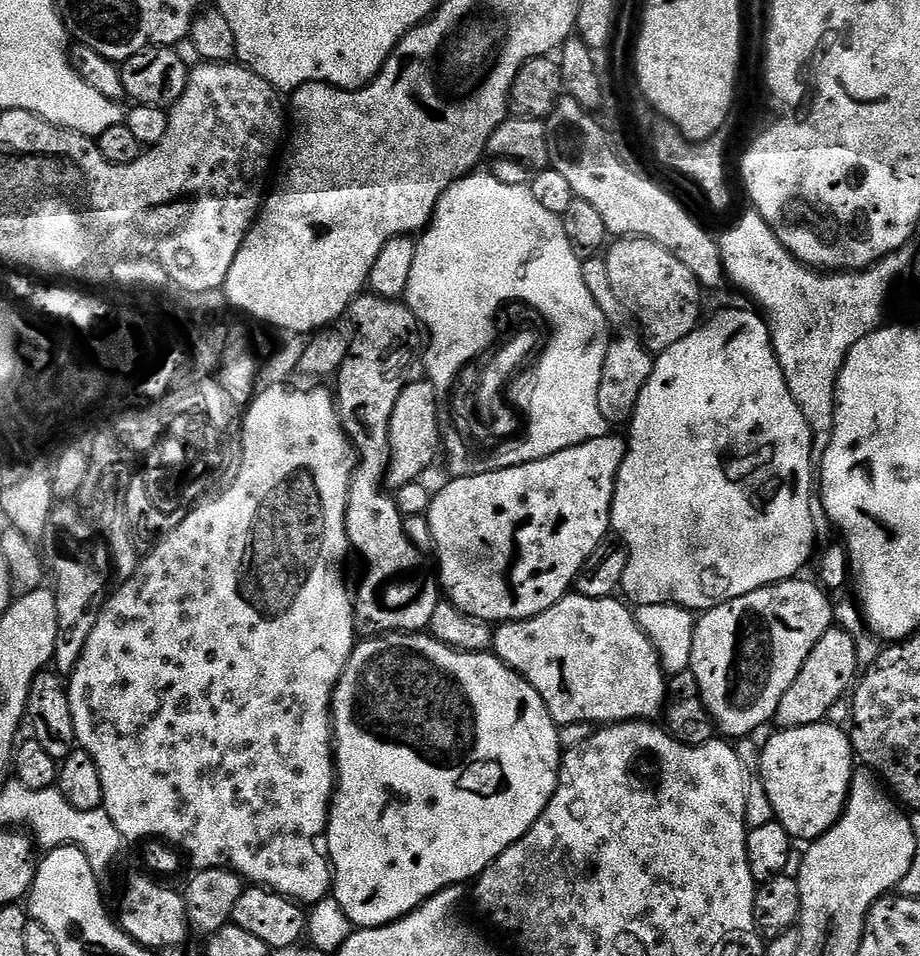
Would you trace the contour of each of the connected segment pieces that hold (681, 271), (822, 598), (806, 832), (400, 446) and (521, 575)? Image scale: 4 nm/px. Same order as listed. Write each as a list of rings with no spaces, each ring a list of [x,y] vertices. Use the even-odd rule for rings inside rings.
[[[620,238],[607,249],[606,270],[618,302],[622,302],[633,321],[636,319],[644,327],[643,339],[649,352],[664,353],[701,323],[702,285],[672,249],[647,238]]]
[[[793,578],[783,580],[780,584],[771,584],[765,588],[754,590],[750,594],[746,594],[742,598],[734,598],[725,604],[719,604],[717,608],[707,609],[703,613],[704,616],[699,617],[696,633],[693,638],[693,654],[690,670],[696,675],[696,681],[700,687],[700,693],[704,698],[704,705],[708,707],[709,715],[712,717],[715,727],[720,728],[725,737],[732,736],[748,736],[751,732],[756,732],[763,726],[767,720],[771,721],[775,717],[778,710],[778,702],[782,702],[782,696],[786,694],[786,690],[790,690],[790,686],[794,682],[794,678],[798,678],[798,670],[802,670],[802,666],[806,662],[806,658],[810,654],[810,650],[814,650],[814,646],[818,646],[818,642],[822,638],[822,634],[826,634],[826,630],[833,627],[832,620],[832,604],[828,601],[829,593],[825,591],[819,583],[804,580],[805,578]]]
[[[831,722],[776,730],[760,756],[760,780],[772,802],[775,819],[797,841],[817,840],[839,822],[848,805],[853,773],[852,737],[841,725]]]
[[[426,378],[413,379],[405,384],[398,398],[398,406],[394,406],[394,414],[390,418],[390,446],[392,457],[388,460],[386,480],[393,489],[419,481],[420,476],[436,460],[436,451],[442,448],[442,423],[440,412],[436,409],[438,397],[434,386]]]
[[[609,434],[522,466],[496,468],[491,470],[492,472],[480,470],[475,474],[452,478],[452,481],[441,492],[437,491],[433,495],[432,505],[428,507],[426,513],[436,543],[434,556],[440,559],[438,580],[442,585],[443,595],[466,614],[470,614],[479,620],[485,620],[486,623],[493,626],[507,624],[514,620],[534,618],[538,614],[550,610],[550,606],[554,606],[564,596],[569,595],[570,589],[575,585],[576,577],[580,575],[580,571],[584,568],[584,563],[588,561],[590,554],[594,554],[594,550],[604,541],[605,536],[609,535],[616,479],[624,461],[625,451],[625,441],[621,437],[619,440],[615,434]]]

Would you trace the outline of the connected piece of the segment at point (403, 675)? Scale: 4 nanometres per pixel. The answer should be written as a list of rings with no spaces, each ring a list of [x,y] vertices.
[[[427,631],[422,632],[390,632],[387,634],[376,634],[371,638],[364,638],[353,648],[348,659],[348,667],[344,669],[342,678],[336,683],[336,689],[332,695],[332,731],[334,733],[334,759],[336,762],[336,790],[332,797],[332,810],[328,813],[328,859],[332,861],[334,869],[334,898],[340,903],[351,917],[353,925],[357,929],[380,928],[383,924],[390,924],[394,920],[400,920],[409,912],[416,911],[421,904],[431,896],[437,896],[442,890],[467,885],[475,881],[484,873],[490,865],[505,852],[510,845],[518,842],[534,826],[534,822],[544,812],[544,807],[550,802],[550,798],[556,793],[556,786],[560,782],[560,769],[562,767],[562,747],[560,745],[560,728],[552,715],[548,713],[546,702],[534,690],[534,686],[529,680],[525,680],[520,673],[508,667],[499,656],[488,652],[459,652],[456,648],[451,648],[437,640],[435,636]]]

